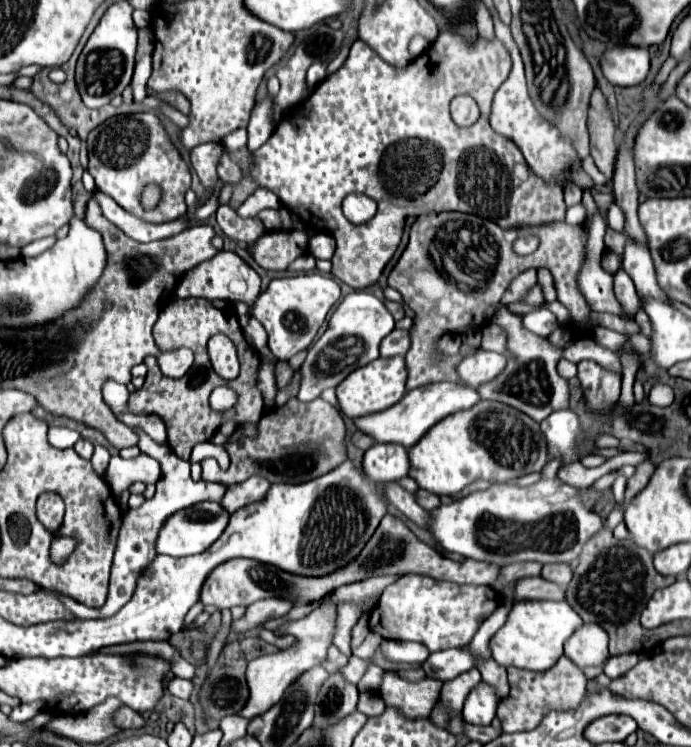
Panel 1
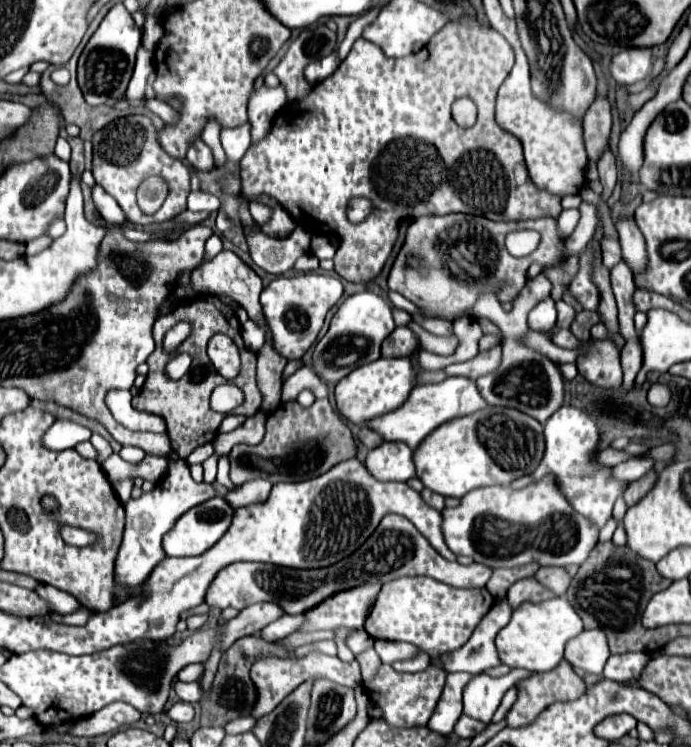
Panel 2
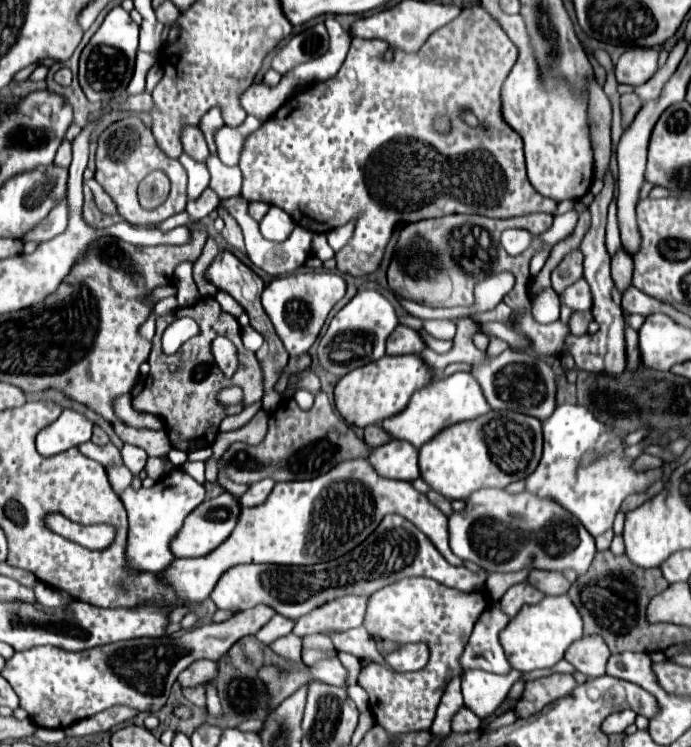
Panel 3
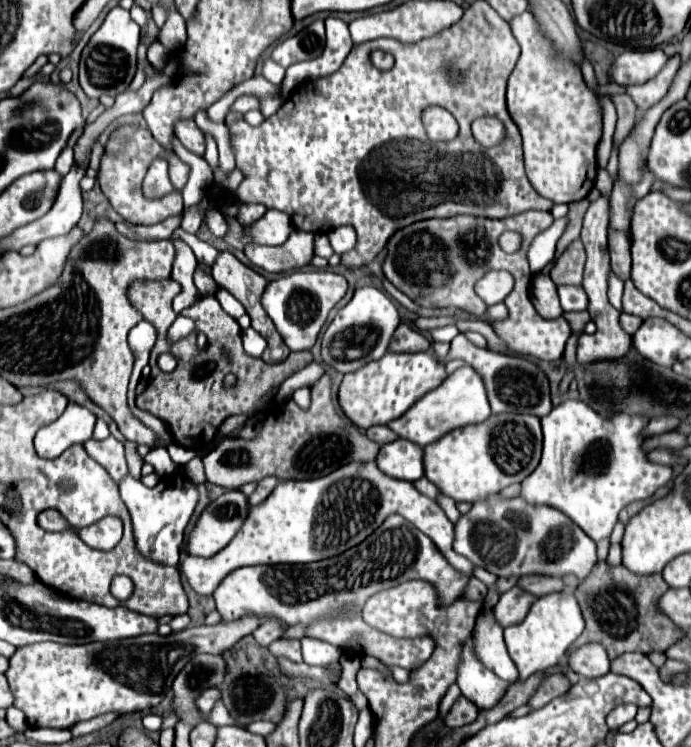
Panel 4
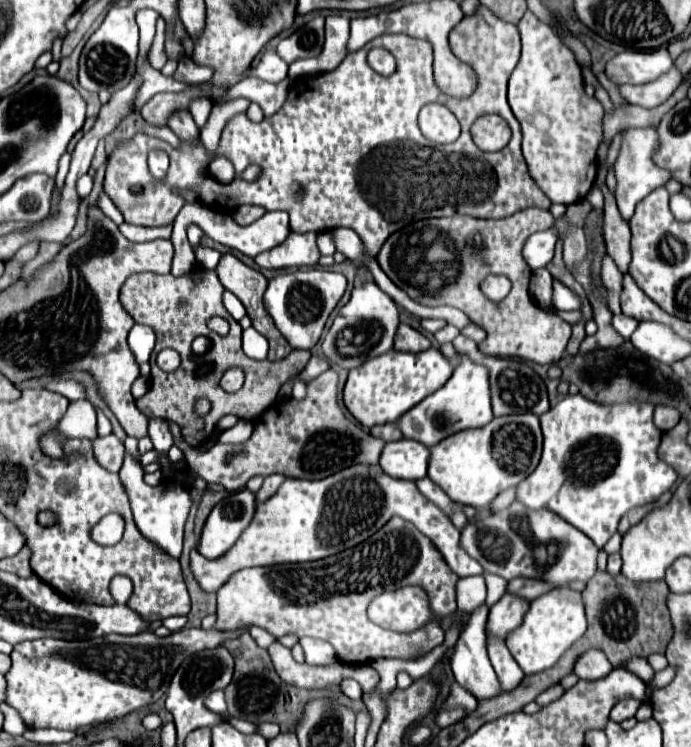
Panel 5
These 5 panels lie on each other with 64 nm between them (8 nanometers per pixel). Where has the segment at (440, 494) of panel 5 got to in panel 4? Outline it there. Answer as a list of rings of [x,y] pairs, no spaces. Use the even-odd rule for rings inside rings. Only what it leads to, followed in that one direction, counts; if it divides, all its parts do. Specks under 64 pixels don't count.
[[[420,478],[420,480],[416,480],[416,482],[414,482],[414,486],[418,488],[418,492],[422,492],[424,496],[428,496],[428,498],[432,498],[432,500],[440,494],[440,492],[438,492],[438,488],[436,488],[428,478]]]

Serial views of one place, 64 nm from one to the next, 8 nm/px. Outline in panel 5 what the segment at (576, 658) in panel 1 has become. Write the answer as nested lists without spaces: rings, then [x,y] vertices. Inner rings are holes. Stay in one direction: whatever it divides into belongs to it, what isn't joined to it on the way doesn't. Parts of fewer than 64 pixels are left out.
[[[590,650],[584,656],[578,656],[578,664],[574,664],[574,674],[582,680],[598,680],[604,678],[614,666],[606,660],[604,652]]]

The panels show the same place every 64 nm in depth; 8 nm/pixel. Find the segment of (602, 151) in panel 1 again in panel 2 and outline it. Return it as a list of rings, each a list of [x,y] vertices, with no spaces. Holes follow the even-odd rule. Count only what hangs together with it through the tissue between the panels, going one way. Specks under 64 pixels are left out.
[[[606,146],[606,150],[602,152],[602,156],[600,156],[600,160],[598,160],[598,174],[600,174],[600,182],[602,182],[602,186],[604,186],[602,202],[608,200],[608,196],[612,194],[612,190],[614,190],[614,186],[616,186],[616,182],[618,182],[618,176],[620,176],[618,172],[620,172],[618,160],[616,160],[612,148]]]

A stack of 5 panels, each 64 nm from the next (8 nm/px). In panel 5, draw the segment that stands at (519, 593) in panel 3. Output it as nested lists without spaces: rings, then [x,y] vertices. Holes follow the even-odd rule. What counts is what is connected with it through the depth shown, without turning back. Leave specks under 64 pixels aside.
[[[506,592],[492,608],[488,616],[488,632],[500,638],[506,638],[508,632],[518,628],[524,620],[524,614],[528,612],[530,602],[518,600],[518,596],[510,596]]]

